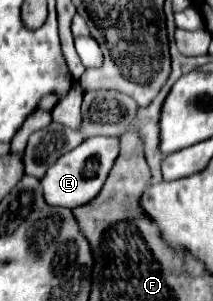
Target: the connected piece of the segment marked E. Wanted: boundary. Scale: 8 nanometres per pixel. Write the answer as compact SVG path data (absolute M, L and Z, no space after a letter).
M90 137L82 141L76 149L62 155L42 177L42 191L46 203L54 207L80 207L84 203L90 203L92 197L96 197L118 157L120 141L116 137Z

